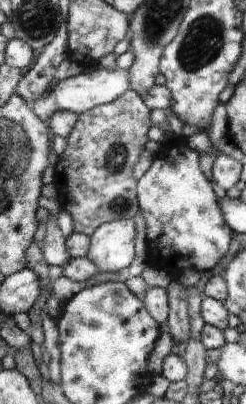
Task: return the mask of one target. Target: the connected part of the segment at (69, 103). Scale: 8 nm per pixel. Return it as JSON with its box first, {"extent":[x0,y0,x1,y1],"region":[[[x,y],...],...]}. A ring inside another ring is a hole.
{"extent":[33,66,130,121],"region":[[[98,66],[90,73],[79,73],[76,77],[69,77],[63,81],[56,81],[43,97],[39,97],[33,105],[33,112],[41,121],[49,120],[55,111],[71,111],[75,115],[90,111],[91,108],[109,104],[121,97],[130,89],[130,76],[127,71],[114,69],[107,71]]]}

